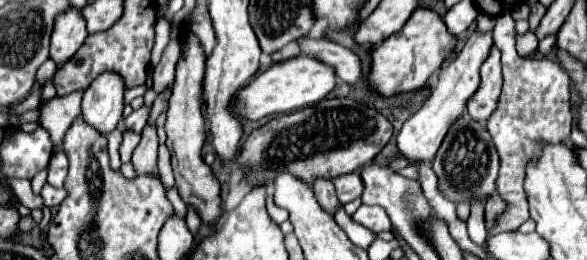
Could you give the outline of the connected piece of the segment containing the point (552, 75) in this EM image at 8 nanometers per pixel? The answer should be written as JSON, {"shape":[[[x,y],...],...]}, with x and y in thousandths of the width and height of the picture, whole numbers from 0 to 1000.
{"shape":[[[840,135],[840,165],[853,188],[857,219],[857,342],[847,388],[847,419],[830,458],[830,504],[853,604],[847,742],[864,781],[860,812],[843,842],[833,904],[857,888],[881,888],[881,873],[901,842],[898,758],[891,735],[891,673],[898,612],[918,596],[918,542],[952,550],[973,519],[973,419],[969,419],[969,304],[966,281],[939,227],[888,227],[877,181],[867,181],[867,135]]]}

